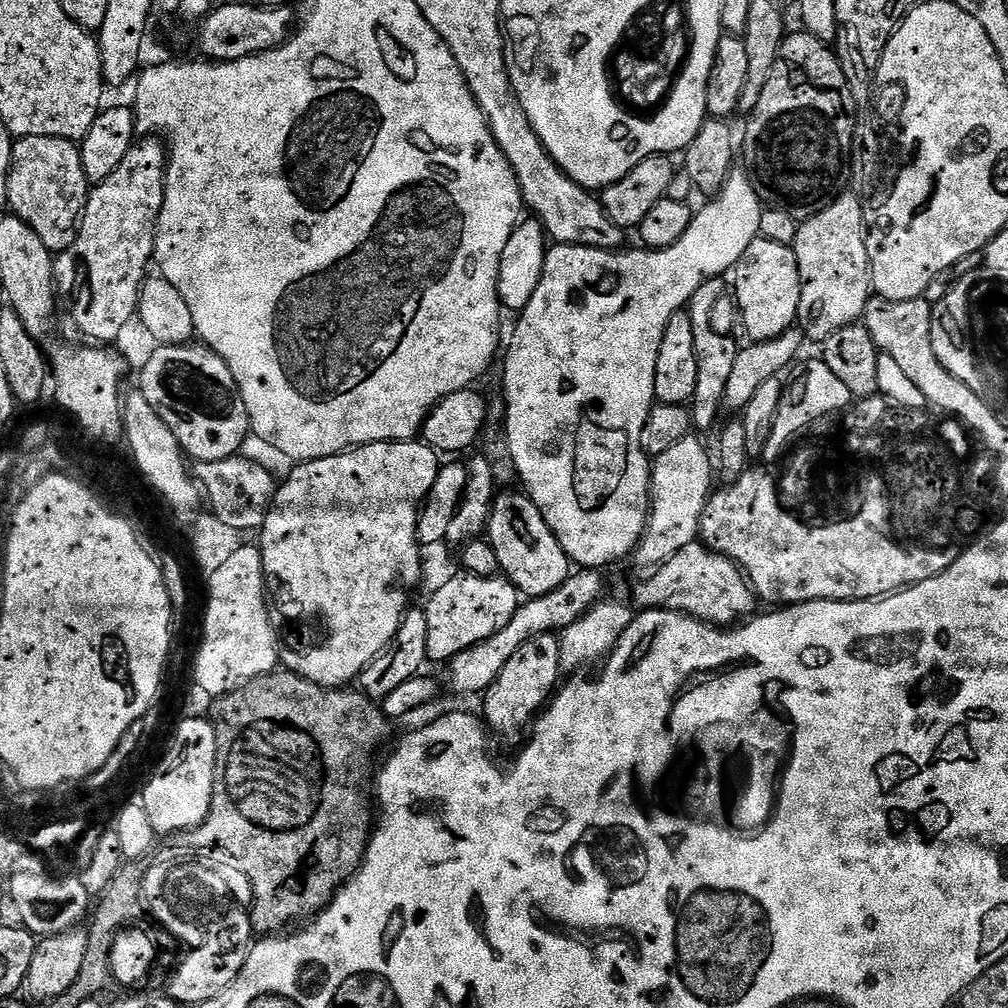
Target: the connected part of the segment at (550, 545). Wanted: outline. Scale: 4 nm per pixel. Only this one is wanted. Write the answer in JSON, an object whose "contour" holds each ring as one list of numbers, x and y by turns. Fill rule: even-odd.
{"contour":[[504,490,492,501,492,513,488,515,486,538,498,554,500,572,511,582,521,597,531,598,548,594,566,582,570,575,570,561,566,550,554,538,554,530,546,526,546,518,534,506,532,497,523,491]]}

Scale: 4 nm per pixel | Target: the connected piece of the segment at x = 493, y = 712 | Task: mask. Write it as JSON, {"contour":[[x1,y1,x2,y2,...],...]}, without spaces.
{"contour":[[544,632,541,636,530,638,514,650,510,662,502,666,498,678,482,694,484,712,482,719,493,733,500,736,516,736,533,723,534,717,552,699,561,683,562,665,560,662,560,636]]}

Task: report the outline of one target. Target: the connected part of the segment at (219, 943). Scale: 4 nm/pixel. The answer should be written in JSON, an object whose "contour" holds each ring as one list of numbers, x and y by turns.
{"contour":[[240,908,233,912,225,911,201,940,204,941,193,952,185,954,184,961,173,970,172,977,168,980,166,995,181,1006,198,1006,202,1002,210,1002,210,998,218,998,218,994,222,994,226,986,238,978,242,966,246,966,254,943,251,915]]}

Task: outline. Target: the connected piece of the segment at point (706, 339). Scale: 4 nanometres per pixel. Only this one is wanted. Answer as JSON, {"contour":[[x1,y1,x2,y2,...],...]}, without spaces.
{"contour":[[713,278,702,282,698,290,694,290,692,299,686,305,686,311,690,314,690,326,694,326,694,354,698,358,698,386,694,386,690,411,692,423,697,429,708,428,724,408,724,395,726,394,726,381,730,378,734,358,738,358,740,348,735,344,735,339,726,334,718,334,714,326,710,326,710,310,714,310,714,302,726,294,725,281]]}

